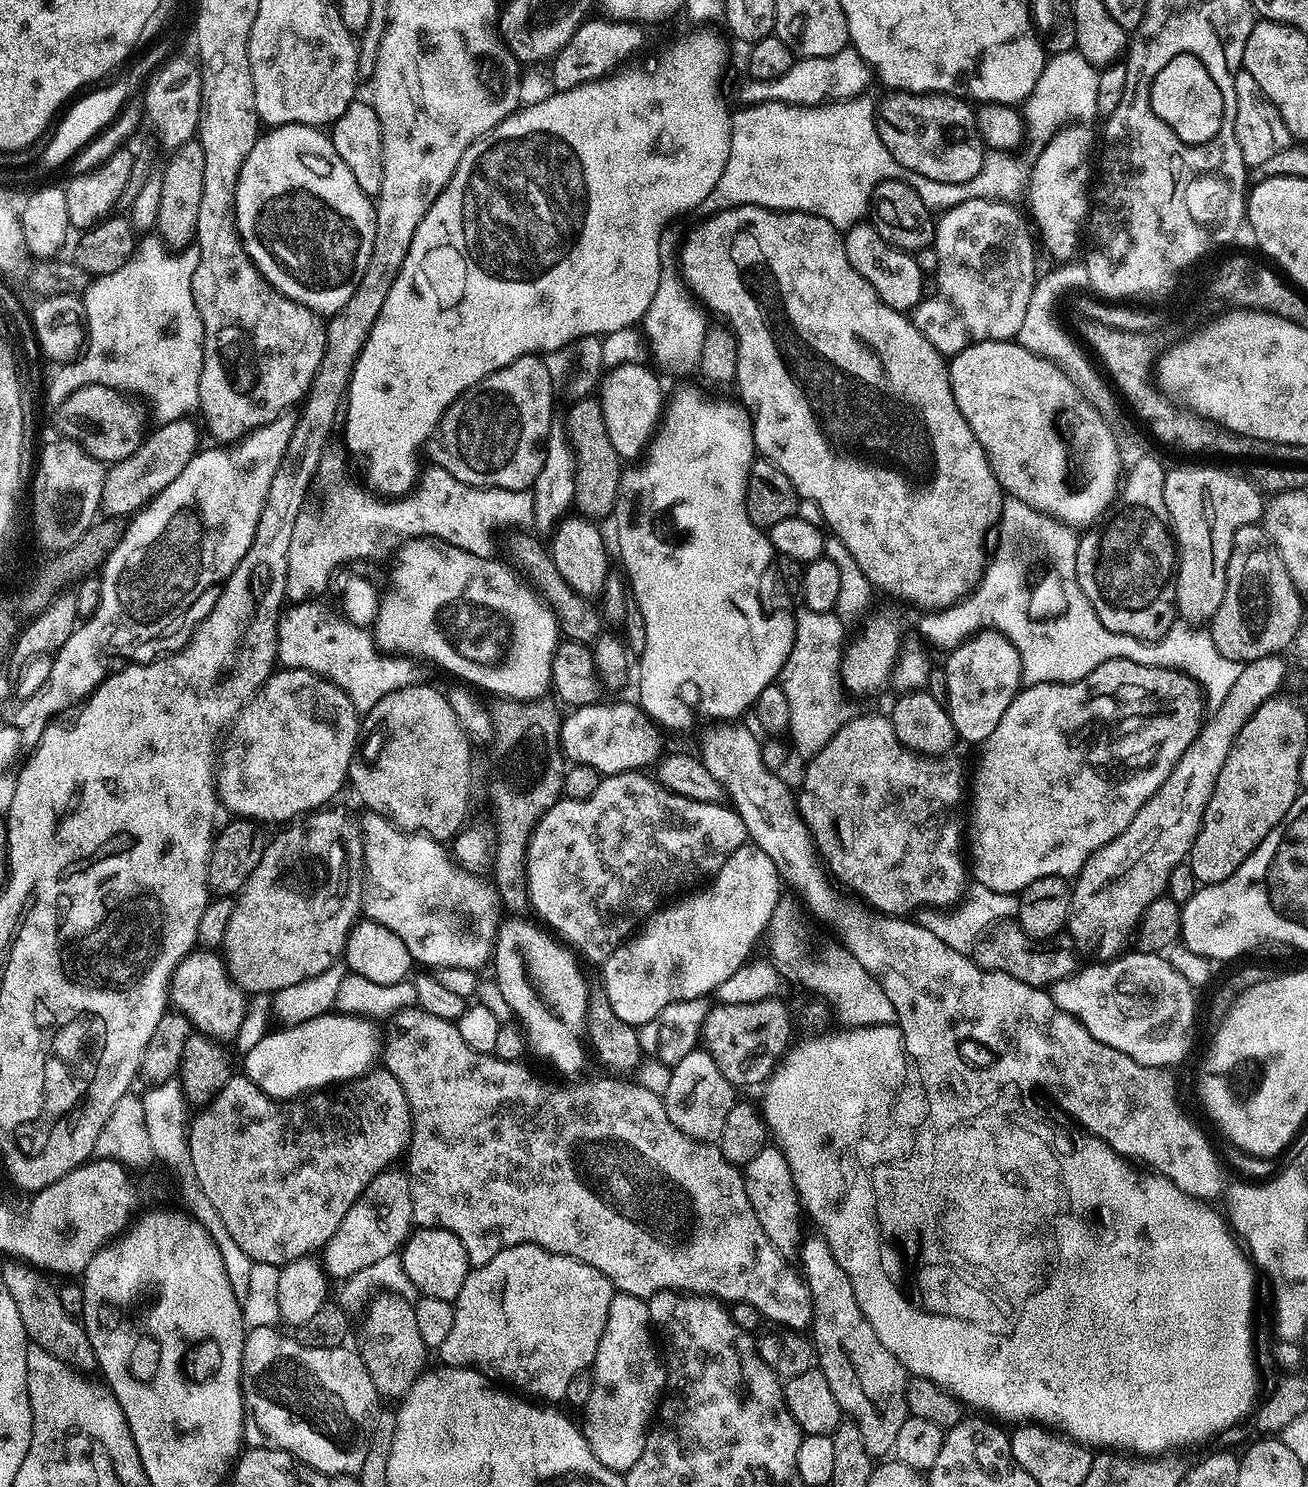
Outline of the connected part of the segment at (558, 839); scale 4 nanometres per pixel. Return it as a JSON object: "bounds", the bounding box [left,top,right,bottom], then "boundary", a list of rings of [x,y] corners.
{"bounds":[526,770,748,960],"boundary":[[[637,770],[604,776],[590,798],[561,798],[546,810],[528,843],[526,878],[531,911],[536,911],[541,916],[539,919],[561,941],[574,946],[575,951],[588,960],[608,960],[617,944],[633,935],[638,925],[665,901],[707,881],[722,867],[726,858],[748,840],[746,826],[735,808],[727,803],[707,804],[682,798],[656,783],[651,775],[644,775],[648,774]]]}

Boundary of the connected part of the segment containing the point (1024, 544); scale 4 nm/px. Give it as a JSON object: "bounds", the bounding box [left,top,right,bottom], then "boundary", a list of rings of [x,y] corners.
{"bounds":[920,498,1244,709],"boundary":[[[1008,498],[1000,508],[999,532],[996,557],[987,561],[984,576],[973,592],[965,596],[959,604],[928,610],[921,615],[924,617],[920,620],[920,632],[934,647],[951,650],[976,633],[991,630],[1004,635],[1018,652],[1020,679],[1025,685],[1069,684],[1086,678],[1086,674],[1098,670],[1102,662],[1129,660],[1155,668],[1174,668],[1177,672],[1185,672],[1191,680],[1200,685],[1209,709],[1220,706],[1226,694],[1230,694],[1238,674],[1242,674],[1244,664],[1218,654],[1218,646],[1214,646],[1211,631],[1176,622],[1160,640],[1140,641],[1126,634],[1112,633],[1099,621],[1095,606],[1087,600],[1078,578],[1075,577],[1075,548],[1078,536],[1067,524],[1061,524],[1045,512],[1034,510],[1026,502]]]}

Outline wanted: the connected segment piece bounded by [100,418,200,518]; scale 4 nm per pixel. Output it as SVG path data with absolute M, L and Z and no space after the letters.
M185 418L156 426L149 436L147 433L141 439L138 450L134 450L130 458L122 458L105 471L100 499L100 512L105 517L131 517L141 508L151 504L159 492L166 490L166 486L170 486L170 482L174 482L174 478L178 478L178 474L186 470L186 462L190 462L190 458L196 455L196 443L200 440L192 422L191 419Z

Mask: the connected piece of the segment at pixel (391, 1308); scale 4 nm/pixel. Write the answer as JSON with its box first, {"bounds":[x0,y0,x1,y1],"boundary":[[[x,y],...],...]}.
{"bounds":[355,1290,430,1397],"boundary":[[[389,1290],[373,1295],[367,1305],[368,1313],[360,1324],[360,1337],[357,1338],[355,1347],[370,1374],[370,1382],[374,1382],[377,1397],[404,1397],[421,1372],[425,1371],[427,1364],[424,1363],[430,1356],[430,1350],[418,1335],[418,1322],[414,1319],[412,1306],[411,1299]]]}

